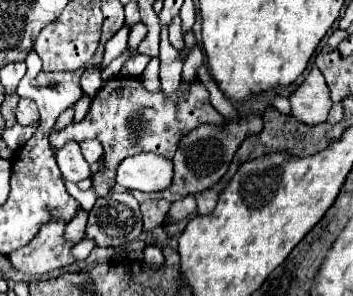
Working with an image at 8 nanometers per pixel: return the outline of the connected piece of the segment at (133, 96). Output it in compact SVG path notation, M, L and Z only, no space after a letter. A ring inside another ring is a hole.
M194 83L190 87L188 95L180 95L180 91L178 91L168 99L162 91L160 93L148 93L144 89L144 85L120 87L116 97L112 97L112 95L108 99L94 97L88 115L80 123L70 123L68 127L64 127L60 131L52 129L50 131L50 143L54 147L62 147L68 139L74 139L78 143L84 139L98 139L102 143L108 169L104 175L94 175L94 185L96 185L98 197L102 197L108 193L110 183L114 183L114 169L118 167L118 163L124 157L130 157L130 155L136 155L142 151L154 151L162 157L172 159L176 147L168 147L168 143L190 133L194 127L198 127L202 123L220 125L222 115L212 107L208 95L210 95L208 89L202 87L200 83ZM178 119L182 125L176 125Z

